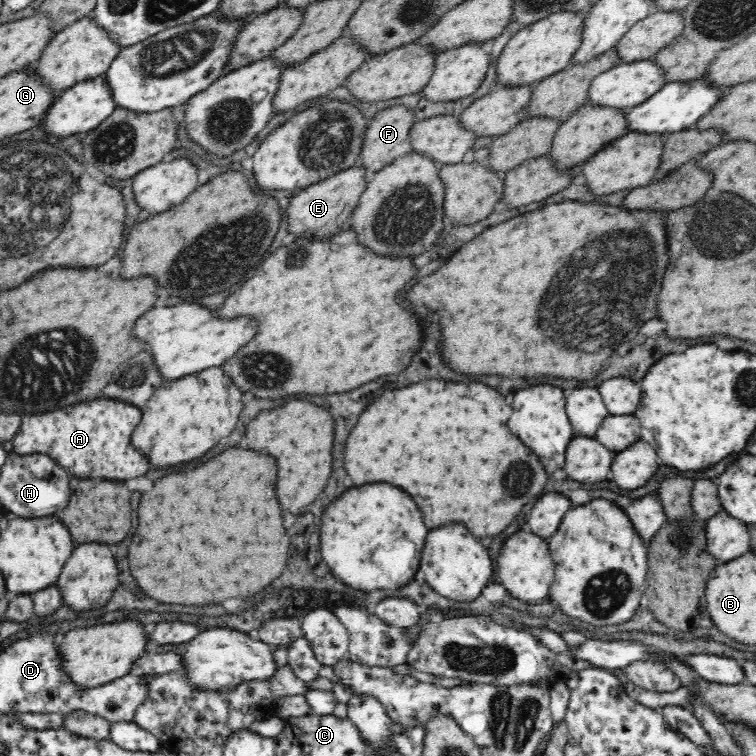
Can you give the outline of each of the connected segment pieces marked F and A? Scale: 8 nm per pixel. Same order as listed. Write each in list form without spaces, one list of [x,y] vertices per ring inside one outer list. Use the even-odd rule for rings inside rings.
[[[396,104],[377,112],[369,120],[367,131],[364,135],[364,145],[359,156],[359,163],[368,168],[370,175],[377,173],[381,168],[394,162],[398,157],[413,153],[413,146],[409,141],[409,130],[416,123],[415,110],[410,106]]]
[[[98,396],[92,402],[78,402],[70,406],[50,410],[46,414],[30,414],[22,416],[22,426],[11,438],[13,451],[16,454],[47,454],[60,463],[69,476],[85,476],[86,478],[106,478],[108,480],[128,480],[138,478],[148,472],[148,460],[140,451],[132,446],[132,432],[141,420],[139,407],[115,398]]]

